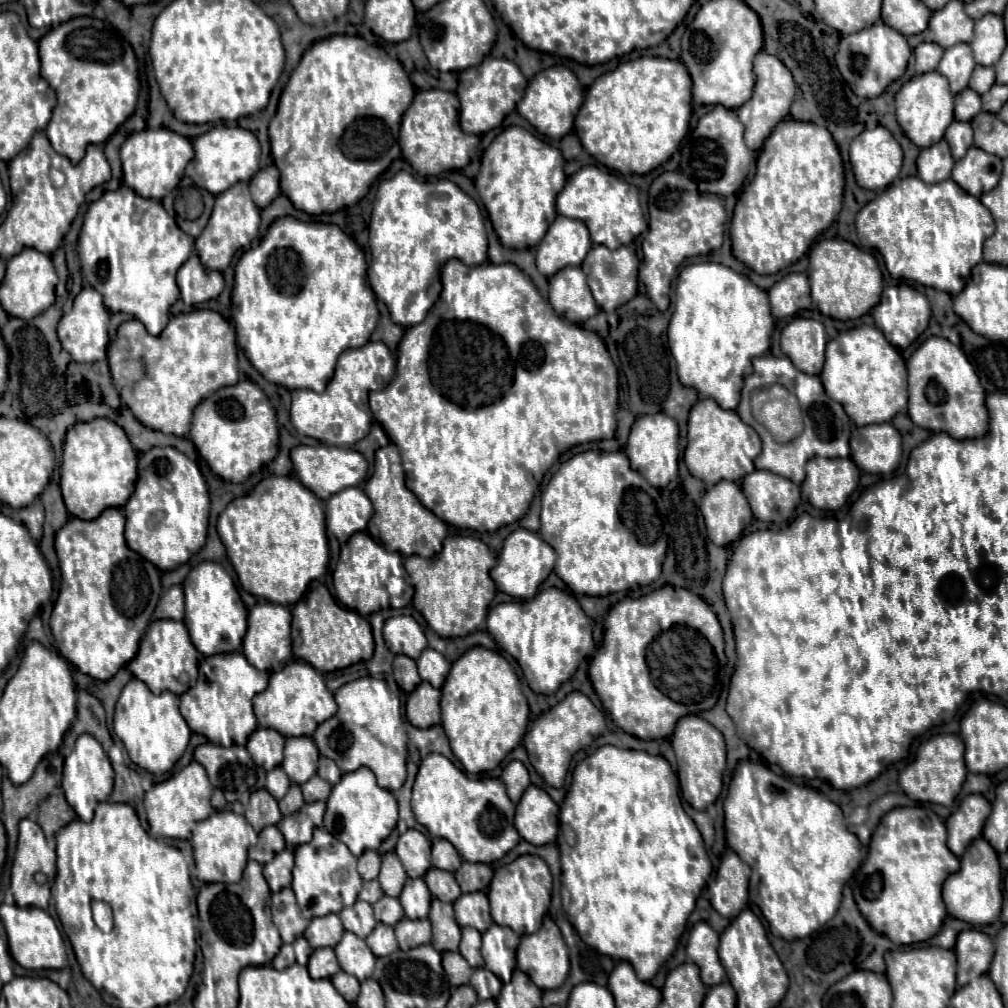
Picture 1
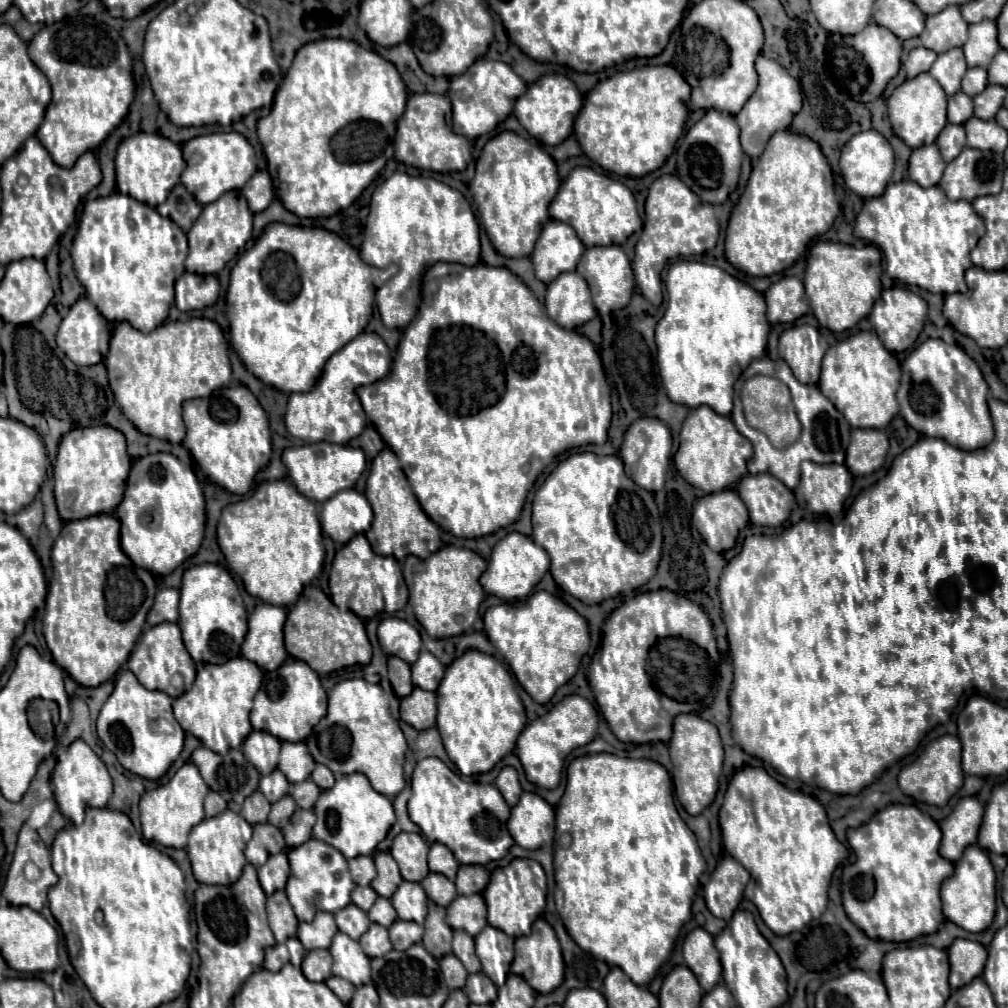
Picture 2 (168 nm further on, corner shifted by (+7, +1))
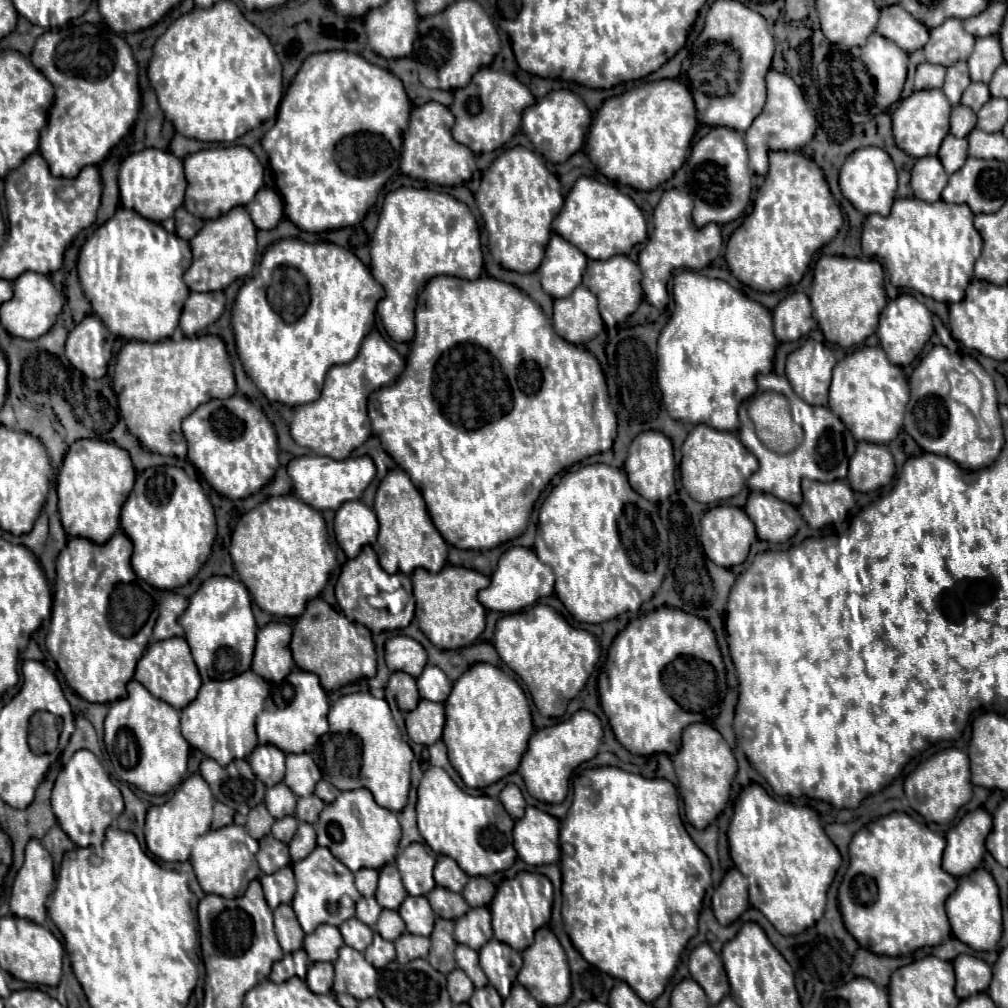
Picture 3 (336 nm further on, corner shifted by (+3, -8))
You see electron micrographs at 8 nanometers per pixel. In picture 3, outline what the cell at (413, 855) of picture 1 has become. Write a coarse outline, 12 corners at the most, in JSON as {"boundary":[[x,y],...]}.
{"boundary":[[410,843],[396,859],[410,895],[436,887],[436,859],[422,843]]}

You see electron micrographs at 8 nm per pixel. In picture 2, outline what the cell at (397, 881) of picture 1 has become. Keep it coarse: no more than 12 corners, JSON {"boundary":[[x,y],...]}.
{"boundary":[[376,852],[376,878],[370,886],[390,898],[402,882],[388,852]]}

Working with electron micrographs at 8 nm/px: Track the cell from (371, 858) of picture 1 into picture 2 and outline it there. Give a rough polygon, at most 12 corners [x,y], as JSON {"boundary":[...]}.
{"boundary":[[372,856],[348,860],[352,880],[368,886],[376,876]]}

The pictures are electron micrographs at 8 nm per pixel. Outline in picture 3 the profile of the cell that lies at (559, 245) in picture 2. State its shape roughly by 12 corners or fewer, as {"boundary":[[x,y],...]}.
{"boundary":[[552,233],[538,269],[554,299],[580,285],[588,259]]}

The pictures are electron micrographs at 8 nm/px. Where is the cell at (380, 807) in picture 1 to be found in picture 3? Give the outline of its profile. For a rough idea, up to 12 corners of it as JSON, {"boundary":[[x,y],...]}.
{"boundary":[[340,793],[314,829],[350,871],[394,863],[396,813]]}

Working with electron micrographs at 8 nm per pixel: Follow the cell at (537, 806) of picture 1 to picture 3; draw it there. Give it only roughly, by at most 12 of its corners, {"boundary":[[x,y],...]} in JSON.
{"boundary":[[536,807],[514,825],[528,865],[558,863],[560,821]]}

